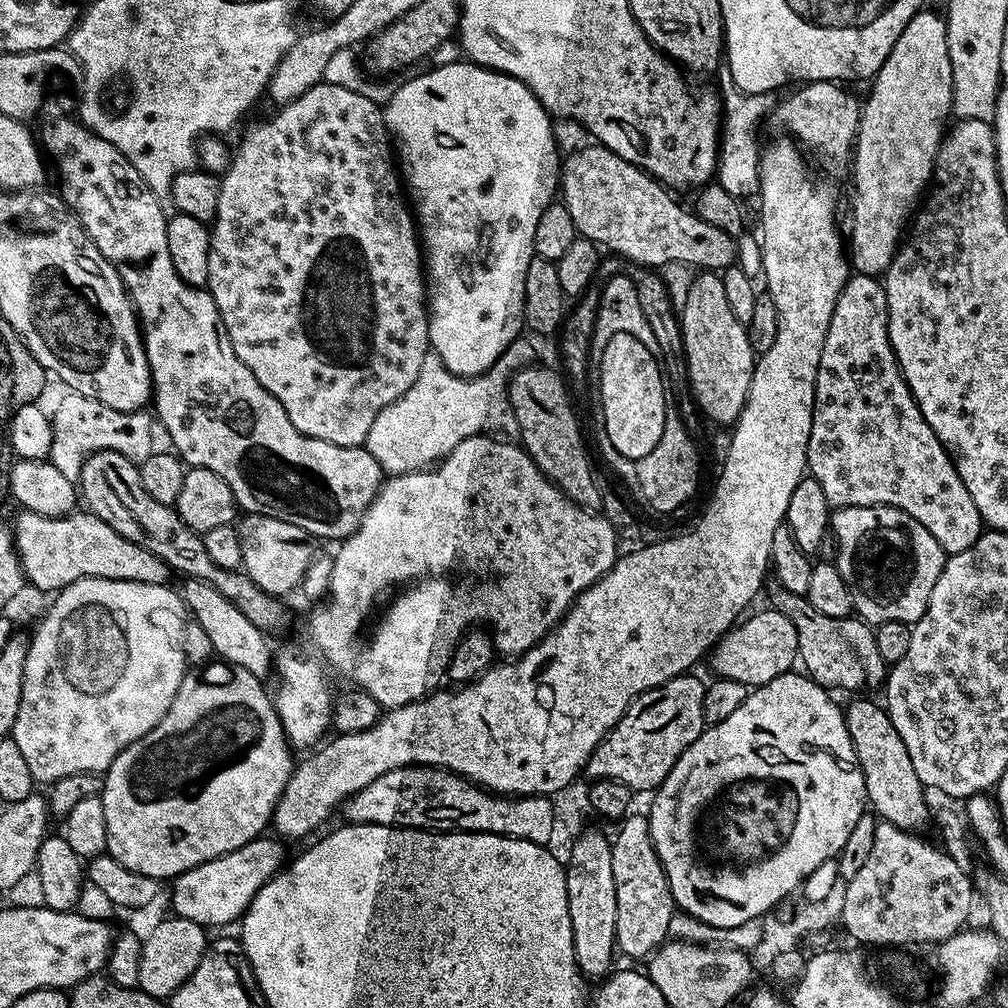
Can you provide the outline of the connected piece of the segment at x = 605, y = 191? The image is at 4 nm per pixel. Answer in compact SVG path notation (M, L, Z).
M592 142L589 148L580 148L563 157L558 188L566 210L570 210L570 218L574 218L577 233L597 246L605 249L608 247L609 253L623 256L625 261L633 265L660 266L656 264L676 263L693 264L696 270L723 270L737 263L737 241L728 232L718 230L718 226L710 226L710 222L689 209L688 213L659 180L599 143Z

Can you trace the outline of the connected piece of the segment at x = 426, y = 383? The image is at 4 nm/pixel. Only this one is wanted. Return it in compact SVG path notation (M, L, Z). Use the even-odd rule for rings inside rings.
M524 339L510 342L510 346L506 346L502 355L481 376L456 376L446 370L435 354L429 354L422 362L422 370L418 370L414 386L410 386L402 398L386 406L386 410L374 418L374 426L370 426L370 434L364 440L363 447L374 456L380 469L388 476L401 476L407 472L419 472L421 468L431 468L451 454L458 442L487 432L504 438L519 437L518 418L514 418L514 410L510 406L508 383L514 373L537 363L535 346Z

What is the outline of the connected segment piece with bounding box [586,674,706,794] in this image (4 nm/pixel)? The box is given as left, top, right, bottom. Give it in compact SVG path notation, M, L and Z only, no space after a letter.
M693 674L676 676L667 680L662 686L646 690L640 696L635 696L628 704L628 709L622 718L608 731L586 765L586 776L589 781L621 780L633 793L651 793L659 788L660 783L670 774L674 762L703 734L706 727L702 714L702 698L706 687L705 681L700 681Z

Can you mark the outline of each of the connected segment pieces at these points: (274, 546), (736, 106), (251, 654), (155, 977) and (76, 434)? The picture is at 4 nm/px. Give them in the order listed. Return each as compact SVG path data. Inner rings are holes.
M248 514L235 525L238 530L238 538L242 542L242 568L248 573L248 576L260 587L267 596L287 597L287 592L299 589L302 578L310 566L314 549L313 541L310 539L308 532L290 522L282 522L273 516L258 516Z
M739 90L723 93L722 123L720 125L720 147L716 157L715 183L726 190L726 194L743 198L743 196L760 195L760 123L765 123L766 117L776 107L778 100L773 93L750 94Z
M188 578L183 583L182 599L187 611L191 619L196 620L202 630L206 630L213 653L228 664L242 666L242 670L250 670L250 674L267 677L267 672L271 673L274 668L274 651L272 652L271 646L268 645L269 637L265 632L254 626L254 622L250 622L250 618L246 618L246 614L242 614L242 610L238 610L234 602L218 594L218 590L214 590L214 586L210 586L206 581Z
M181 916L167 918L152 928L152 933L142 940L142 966L138 966L140 991L150 994L155 1000L167 1001L194 974L206 947L206 929Z
M71 390L63 394L54 412L51 411L50 414L53 444L48 459L65 475L66 479L79 481L81 468L90 453L101 452L103 449L114 450L139 464L156 450L154 420L147 411L114 410L105 403L86 398L85 395Z

